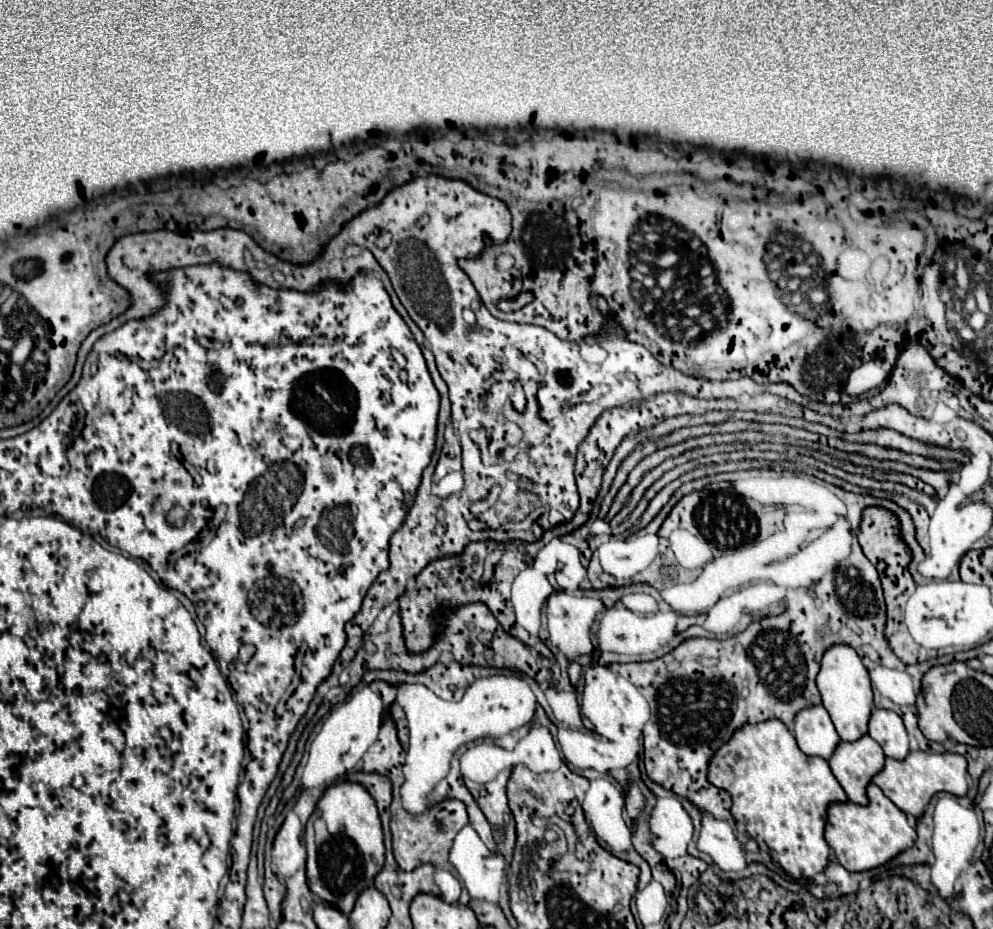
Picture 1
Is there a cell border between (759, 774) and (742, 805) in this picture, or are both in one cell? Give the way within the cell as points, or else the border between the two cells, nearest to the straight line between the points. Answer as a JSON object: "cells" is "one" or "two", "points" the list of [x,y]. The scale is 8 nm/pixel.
{"cells":"one","points":[[755,803]]}

